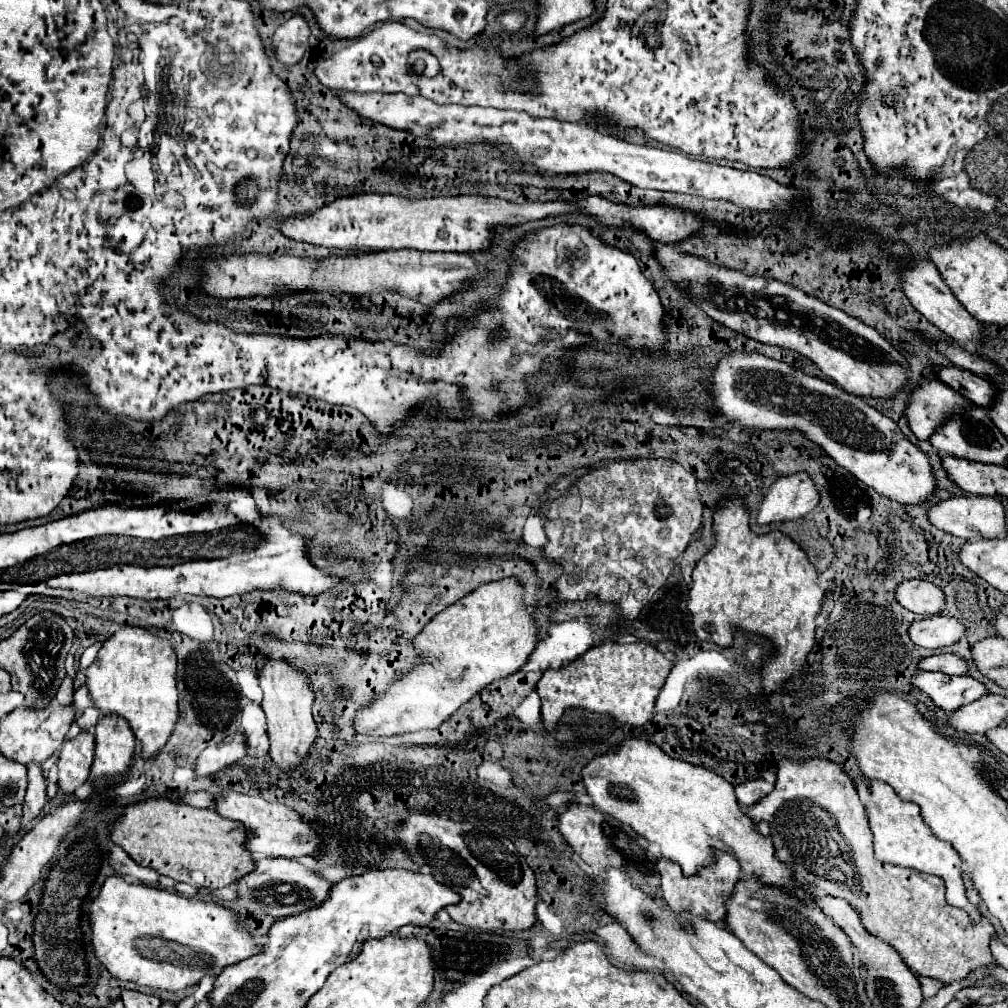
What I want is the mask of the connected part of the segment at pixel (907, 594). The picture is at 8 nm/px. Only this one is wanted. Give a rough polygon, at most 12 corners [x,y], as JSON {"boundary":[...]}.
{"boundary":[[922,579],[894,589],[908,611],[924,617],[944,607],[944,593]]}

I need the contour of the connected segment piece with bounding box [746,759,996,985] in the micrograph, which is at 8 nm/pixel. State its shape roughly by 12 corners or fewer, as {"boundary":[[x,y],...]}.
{"boundary":[[780,761],[746,815],[916,975],[996,965],[986,917],[874,859],[852,779]]}

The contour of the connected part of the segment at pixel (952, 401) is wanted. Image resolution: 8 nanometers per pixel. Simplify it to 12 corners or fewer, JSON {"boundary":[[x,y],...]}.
{"boundary":[[922,381],[910,395],[906,419],[926,441],[948,415],[968,407],[940,381]]}

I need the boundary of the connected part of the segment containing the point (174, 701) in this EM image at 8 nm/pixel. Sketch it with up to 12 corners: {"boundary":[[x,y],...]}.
{"boundary":[[122,625],[86,669],[100,715],[130,723],[144,761],[178,721],[176,653]]}

